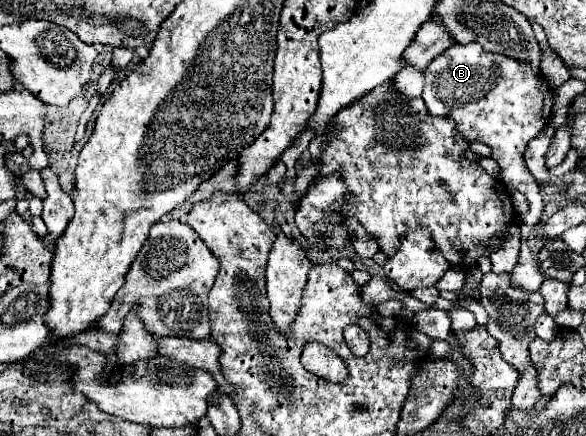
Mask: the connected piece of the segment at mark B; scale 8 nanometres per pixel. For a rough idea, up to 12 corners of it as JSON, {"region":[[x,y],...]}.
{"region":[[453,44],[427,66],[427,114],[483,142],[529,212],[543,204],[525,166],[553,90],[529,62]]}

